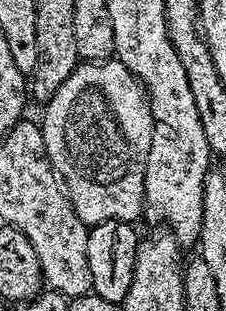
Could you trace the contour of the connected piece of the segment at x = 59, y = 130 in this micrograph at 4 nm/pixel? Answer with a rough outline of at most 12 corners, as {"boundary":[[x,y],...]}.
{"boundary":[[120,60],[46,101],[45,150],[81,222],[138,221],[151,105]]}

